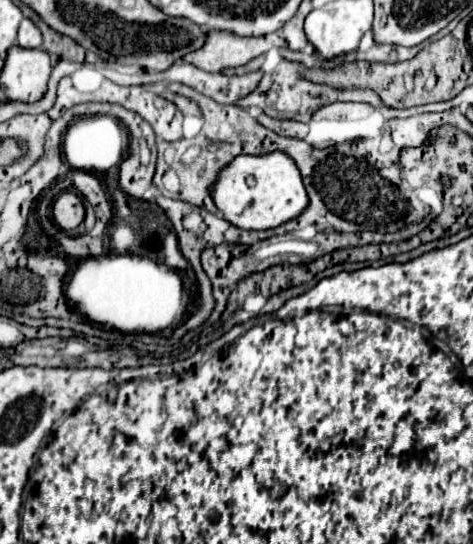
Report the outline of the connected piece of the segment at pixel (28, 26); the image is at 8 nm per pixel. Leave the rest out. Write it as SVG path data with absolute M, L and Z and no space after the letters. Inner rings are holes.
M23 19L21 27L19 27L19 37L17 37L17 45L23 49L37 49L41 47L41 31L35 27L33 21Z

